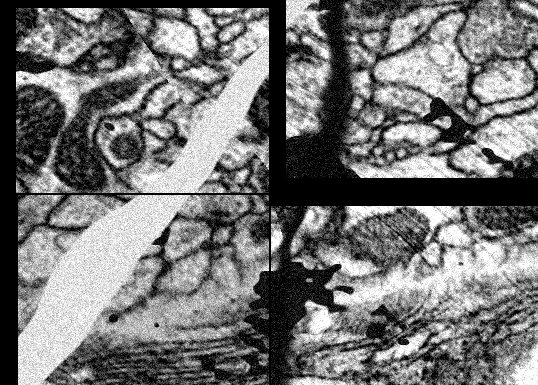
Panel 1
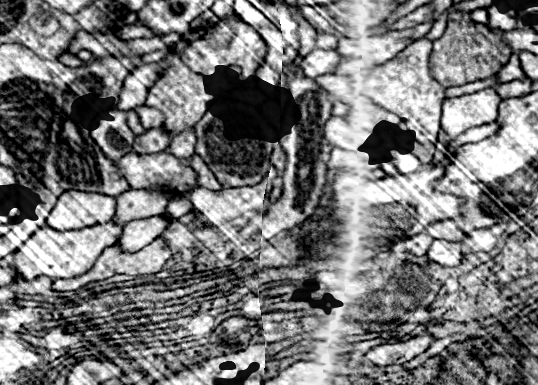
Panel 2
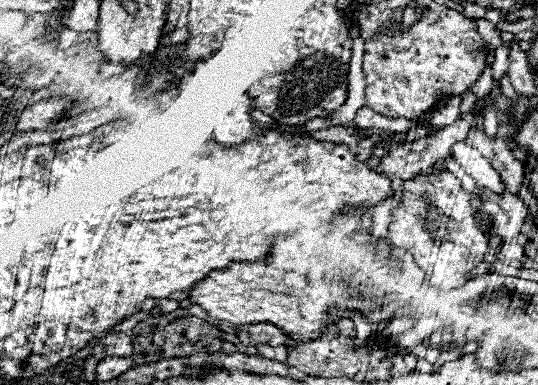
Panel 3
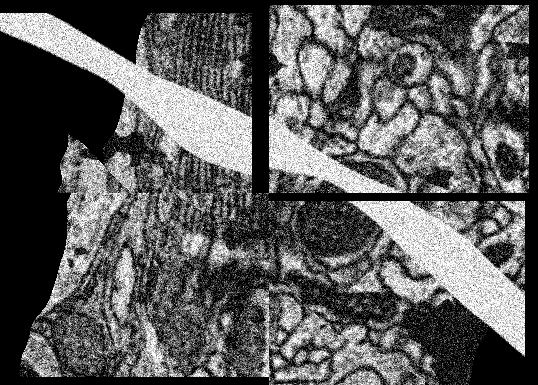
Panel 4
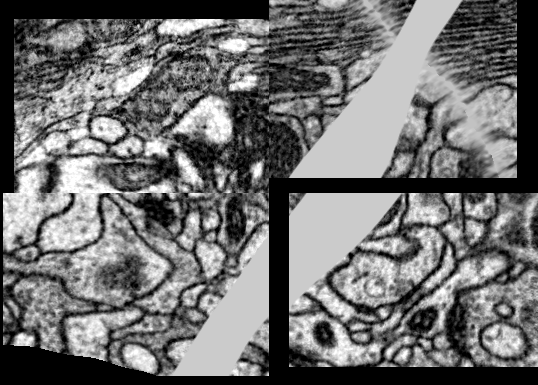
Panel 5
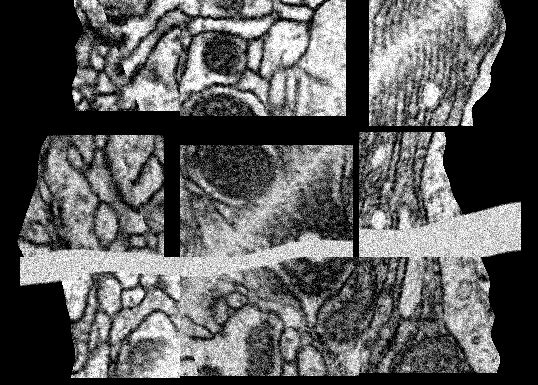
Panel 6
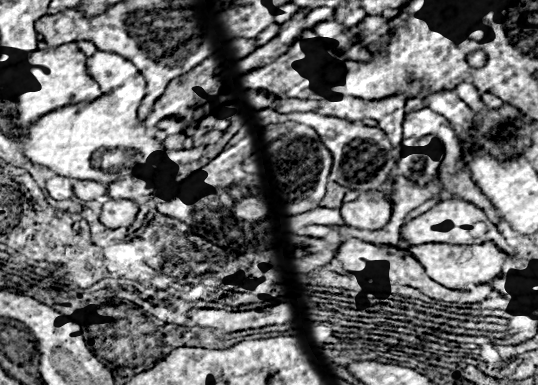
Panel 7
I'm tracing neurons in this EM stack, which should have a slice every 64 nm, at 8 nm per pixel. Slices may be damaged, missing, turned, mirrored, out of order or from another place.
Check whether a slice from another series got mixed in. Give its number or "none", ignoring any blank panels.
3

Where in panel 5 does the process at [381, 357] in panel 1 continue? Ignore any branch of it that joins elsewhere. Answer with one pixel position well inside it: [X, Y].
[185, 23]

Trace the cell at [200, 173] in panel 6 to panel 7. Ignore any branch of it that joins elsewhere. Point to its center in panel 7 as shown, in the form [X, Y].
[285, 170]

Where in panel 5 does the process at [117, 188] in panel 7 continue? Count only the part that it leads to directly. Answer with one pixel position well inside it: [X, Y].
[130, 146]

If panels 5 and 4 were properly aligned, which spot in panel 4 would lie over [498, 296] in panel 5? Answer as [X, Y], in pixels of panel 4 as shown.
[507, 70]

